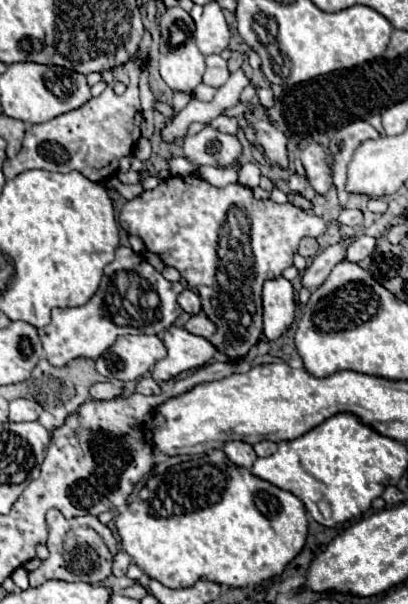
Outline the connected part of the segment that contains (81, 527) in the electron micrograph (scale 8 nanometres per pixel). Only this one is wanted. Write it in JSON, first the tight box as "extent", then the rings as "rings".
{"extent":[29,509,117,587],"rings":[[[49,509],[47,513],[49,539],[47,549],[49,557],[41,561],[35,571],[29,571],[29,585],[39,587],[49,579],[61,581],[85,581],[85,583],[101,583],[111,575],[111,563],[117,553],[117,543],[107,525],[103,525],[97,517],[85,515],[75,519],[65,519],[57,509]]]}

